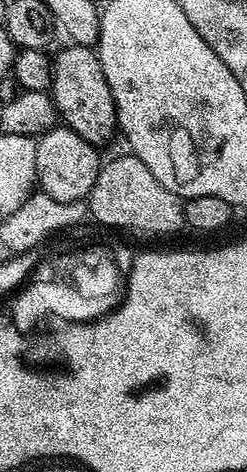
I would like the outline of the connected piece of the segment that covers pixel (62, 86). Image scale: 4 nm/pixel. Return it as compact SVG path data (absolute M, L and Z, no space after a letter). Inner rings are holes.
M71 43L52 60L52 95L58 115L65 127L75 131L80 138L95 146L115 135L118 115L114 109L112 90L104 78L104 70L98 61L98 53L93 47L85 44Z

